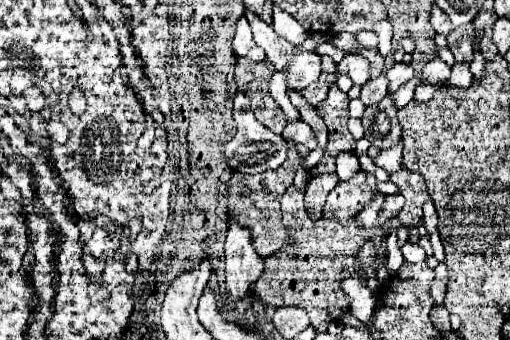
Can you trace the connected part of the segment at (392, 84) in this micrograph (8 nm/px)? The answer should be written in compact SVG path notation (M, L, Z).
M393 64L387 72L385 72L385 76L389 78L389 92L397 92L397 88L401 86L401 84L405 84L409 78L413 78L415 76L415 72L413 72L413 68L411 68L411 64Z

